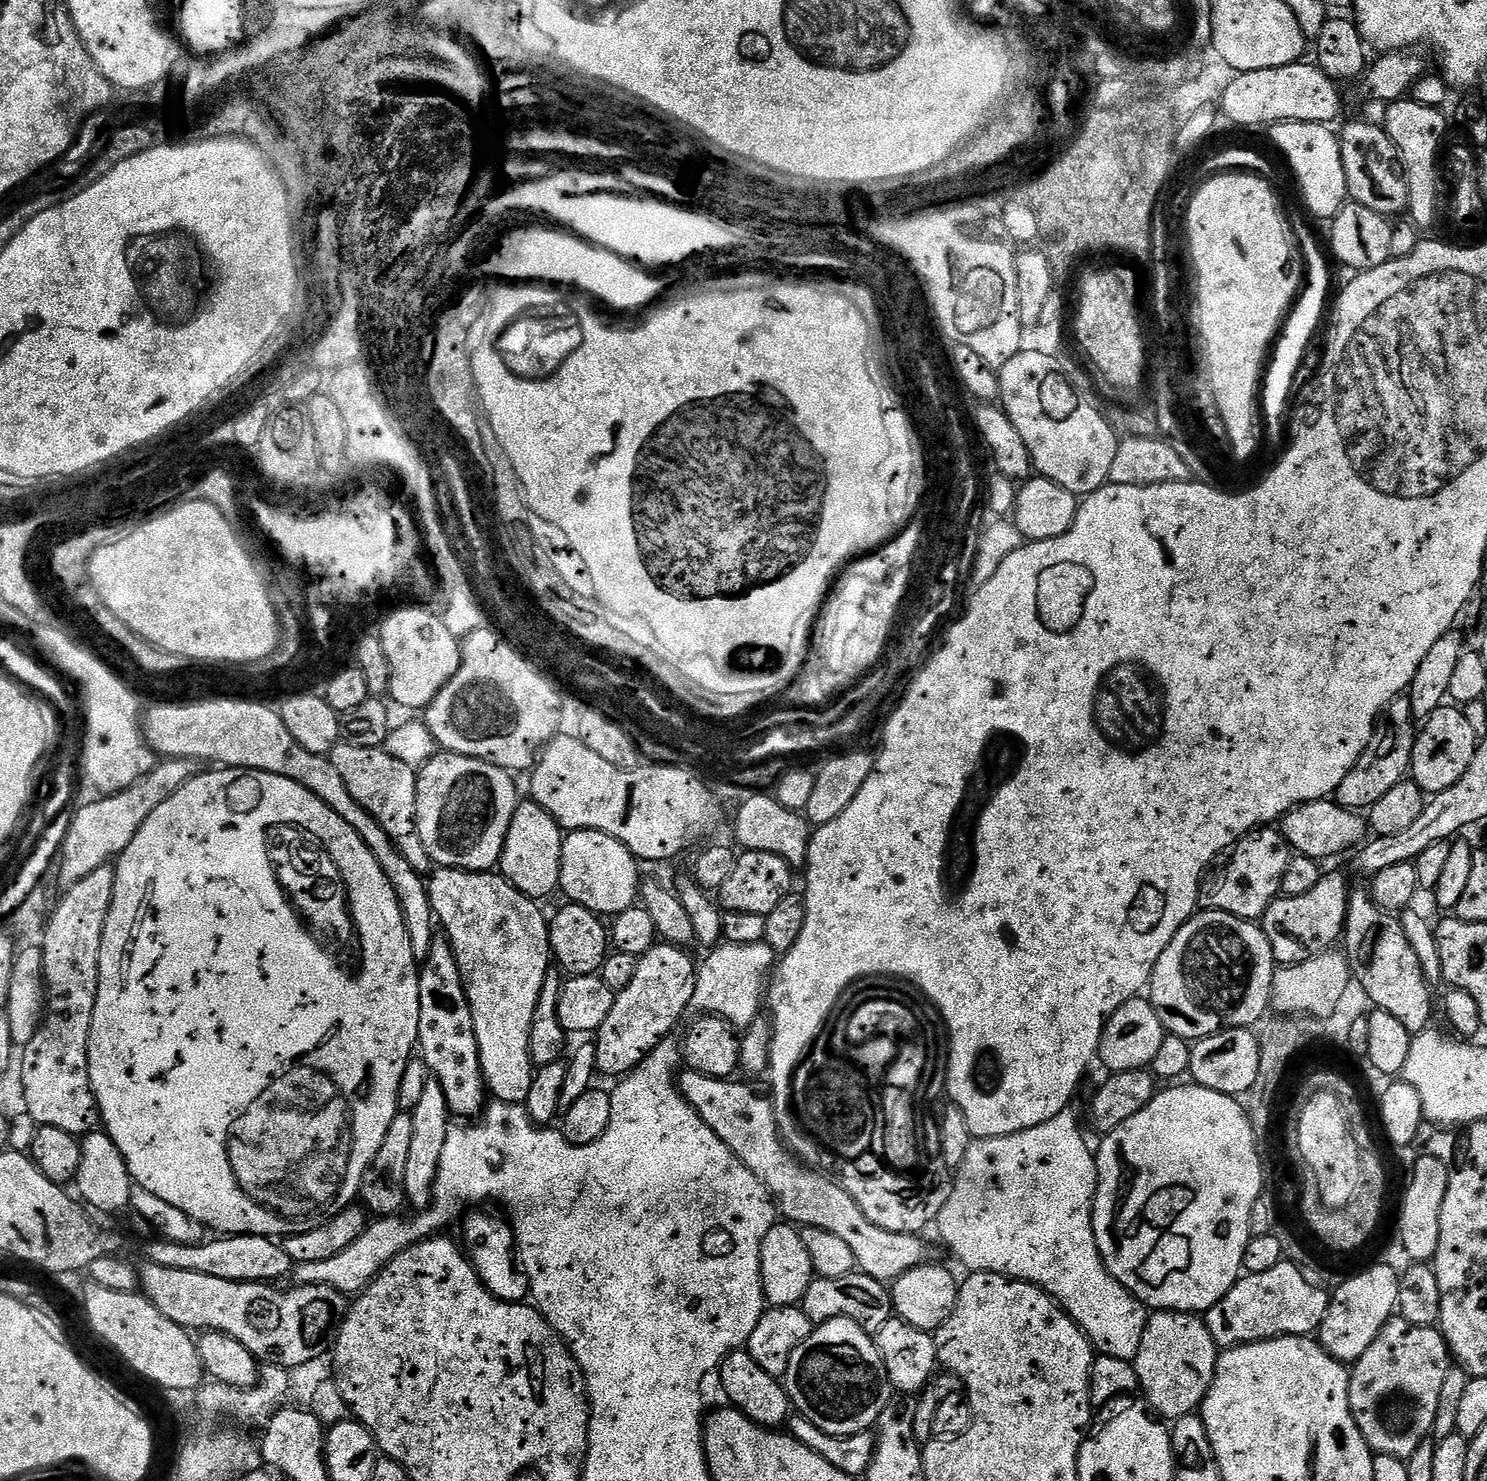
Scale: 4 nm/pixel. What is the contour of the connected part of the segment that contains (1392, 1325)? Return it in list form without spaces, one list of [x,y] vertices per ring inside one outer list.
[[[1399,1318],[1389,1320],[1378,1338],[1370,1342],[1370,1350],[1351,1365],[1350,1410],[1358,1430],[1362,1430],[1362,1438],[1366,1438],[1376,1456],[1407,1462],[1414,1450],[1432,1436],[1438,1397],[1449,1367],[1448,1344],[1439,1327],[1418,1326]]]

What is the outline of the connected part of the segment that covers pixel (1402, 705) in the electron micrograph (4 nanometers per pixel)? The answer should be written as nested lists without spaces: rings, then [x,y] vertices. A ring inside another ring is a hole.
[[[1408,695],[1394,698],[1394,702],[1386,705],[1376,720],[1376,729],[1366,750],[1362,750],[1362,758],[1358,758],[1354,770],[1350,770],[1350,774],[1346,774],[1346,779],[1342,781],[1342,786],[1338,786],[1334,797],[1336,803],[1353,810],[1370,809],[1374,802],[1378,802],[1378,798],[1382,798],[1394,786],[1398,786],[1398,782],[1405,780],[1412,766],[1417,731],[1418,724],[1412,715]]]

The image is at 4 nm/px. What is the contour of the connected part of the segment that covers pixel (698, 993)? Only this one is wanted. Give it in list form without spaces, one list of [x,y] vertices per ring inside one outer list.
[[[724,942],[705,956],[708,957],[704,961],[701,959],[698,964],[691,1011],[696,1014],[720,1016],[737,1030],[748,1028],[750,1022],[754,1022],[761,1015],[766,985],[778,955],[766,943],[734,946]]]

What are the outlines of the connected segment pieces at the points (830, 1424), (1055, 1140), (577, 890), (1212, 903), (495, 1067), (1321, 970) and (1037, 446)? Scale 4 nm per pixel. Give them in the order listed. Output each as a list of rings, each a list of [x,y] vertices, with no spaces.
[[[834,1318],[825,1324],[817,1324],[812,1329],[810,1338],[790,1354],[790,1366],[782,1378],[791,1407],[799,1415],[805,1416],[811,1424],[818,1426],[831,1436],[853,1436],[859,1432],[875,1429],[882,1410],[888,1405],[894,1389],[888,1382],[886,1366],[882,1354],[878,1354],[875,1339],[858,1322],[846,1318]]]
[[[1065,1110],[1059,1112],[1054,1118],[1050,1118],[1050,1122],[1042,1122],[1042,1126],[1030,1126],[1030,1130],[1022,1130],[1018,1134],[999,1136],[998,1138],[973,1139],[970,1150],[966,1150],[966,1158],[962,1158],[959,1168],[955,1169],[952,1191],[948,1194],[946,1206],[942,1206],[940,1215],[934,1221],[934,1228],[940,1231],[945,1246],[956,1255],[957,1262],[964,1267],[964,1270],[1002,1274],[1015,1280],[1024,1280],[1027,1284],[1037,1284],[1088,1335],[1088,1341],[1092,1343],[1093,1349],[1099,1355],[1135,1361],[1138,1354],[1138,1345],[1142,1343],[1142,1334],[1148,1325],[1150,1312],[1142,1301],[1137,1300],[1126,1290],[1126,1286],[1122,1286],[1122,1282],[1114,1279],[1110,1270],[1104,1265],[1103,1258],[1100,1257],[1098,1242],[1094,1238],[1094,1226],[1092,1225],[1092,1207],[1096,1201],[1097,1178],[1096,1153],[1093,1145],[1090,1146],[1084,1141],[1084,1136],[1080,1133],[1080,1124],[1076,1121],[1076,1116],[1072,1113],[1072,1110]]]
[[[578,830],[564,836],[560,863],[560,888],[573,904],[586,906],[604,918],[614,918],[637,903],[642,879],[636,856],[618,838],[598,830]]]
[[[1265,826],[1256,829],[1255,832],[1246,833],[1227,855],[1217,859],[1205,872],[1200,882],[1199,907],[1209,912],[1225,912],[1237,916],[1240,920],[1259,921],[1269,906],[1281,895],[1282,874],[1286,874],[1286,866],[1292,861],[1293,855],[1279,827]]]
[[[441,868],[427,877],[428,897],[433,917],[444,927],[443,935],[452,946],[452,953],[464,983],[474,1022],[474,1038],[478,1042],[484,1087],[493,1101],[502,1104],[527,1105],[534,1065],[530,1058],[530,1026],[538,1006],[538,994],[550,975],[548,963],[553,963],[548,937],[548,920],[540,913],[535,899],[524,896],[503,874],[495,871],[464,872],[460,868]]]
[[[1336,950],[1326,951],[1302,964],[1279,967],[1272,983],[1271,1009],[1277,1015],[1331,1018],[1351,980],[1347,957],[1343,953],[1336,953]]]
[[[1028,351],[1014,354],[1014,358],[1010,358],[1010,362],[1006,362],[1006,366],[998,369],[1000,380],[1000,397],[999,403],[1004,409],[1004,413],[1010,418],[1010,422],[1014,422],[1014,430],[1018,430],[1018,434],[1022,434],[1022,442],[1026,442],[1026,450],[1030,450],[1030,458],[1032,459],[1032,467],[1041,476],[1045,476],[1050,482],[1058,482],[1058,486],[1062,486],[1062,490],[1070,490],[1078,498],[1083,498],[1098,491],[1108,483],[1108,475],[1110,474],[1110,466],[1114,462],[1114,454],[1118,454],[1118,446],[1120,445],[1121,437],[1116,435],[1114,429],[1111,428],[1111,423],[1107,415],[1096,405],[1096,392],[1092,389],[1092,384],[1088,381],[1088,376],[1075,364],[1072,360],[1067,360],[1067,355],[1061,354],[1056,357],[1049,355],[1041,355]]]

